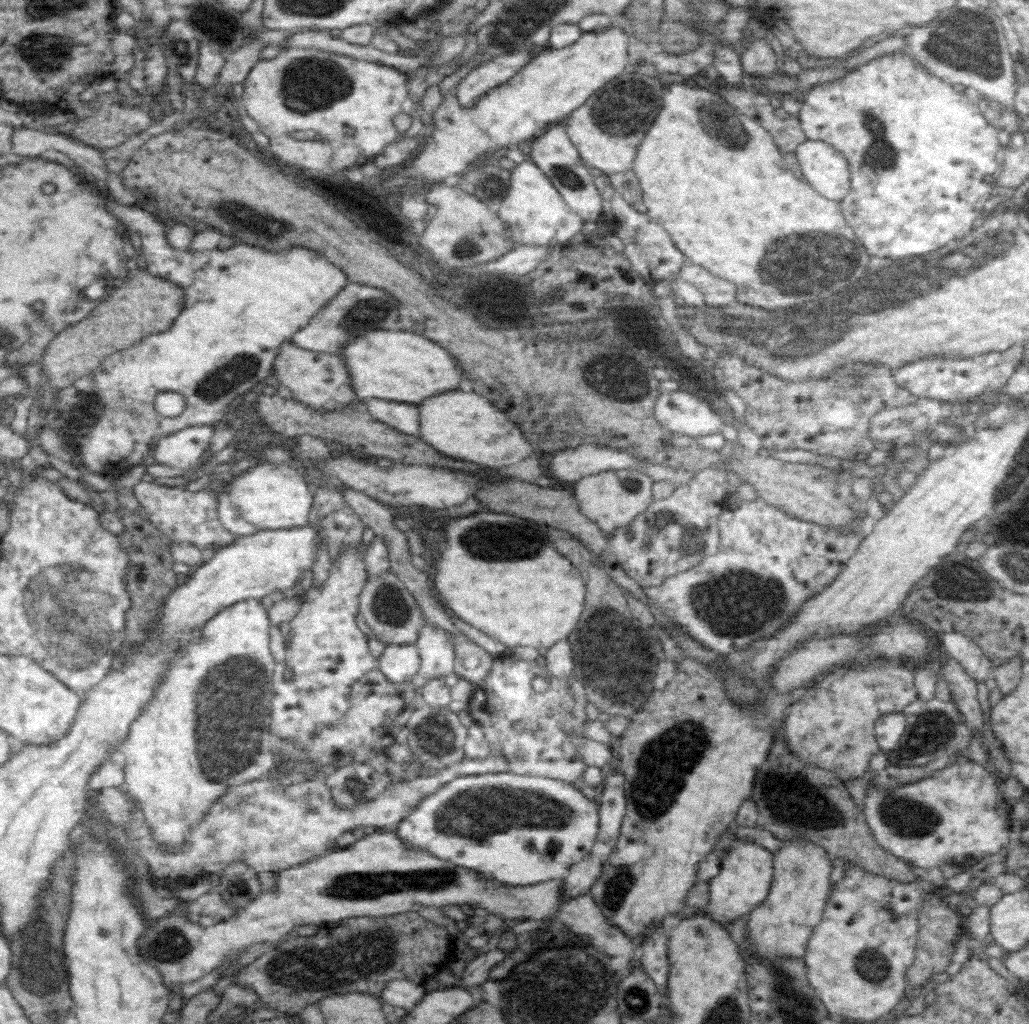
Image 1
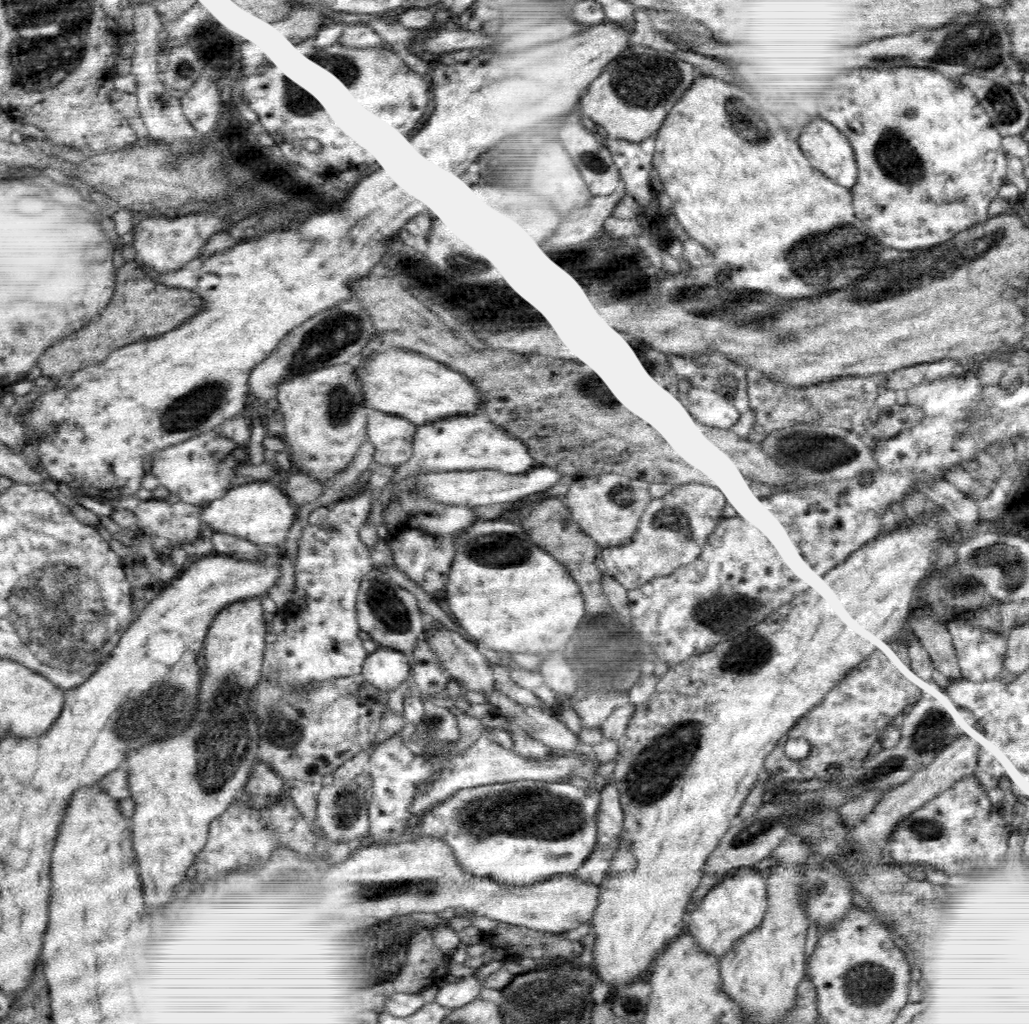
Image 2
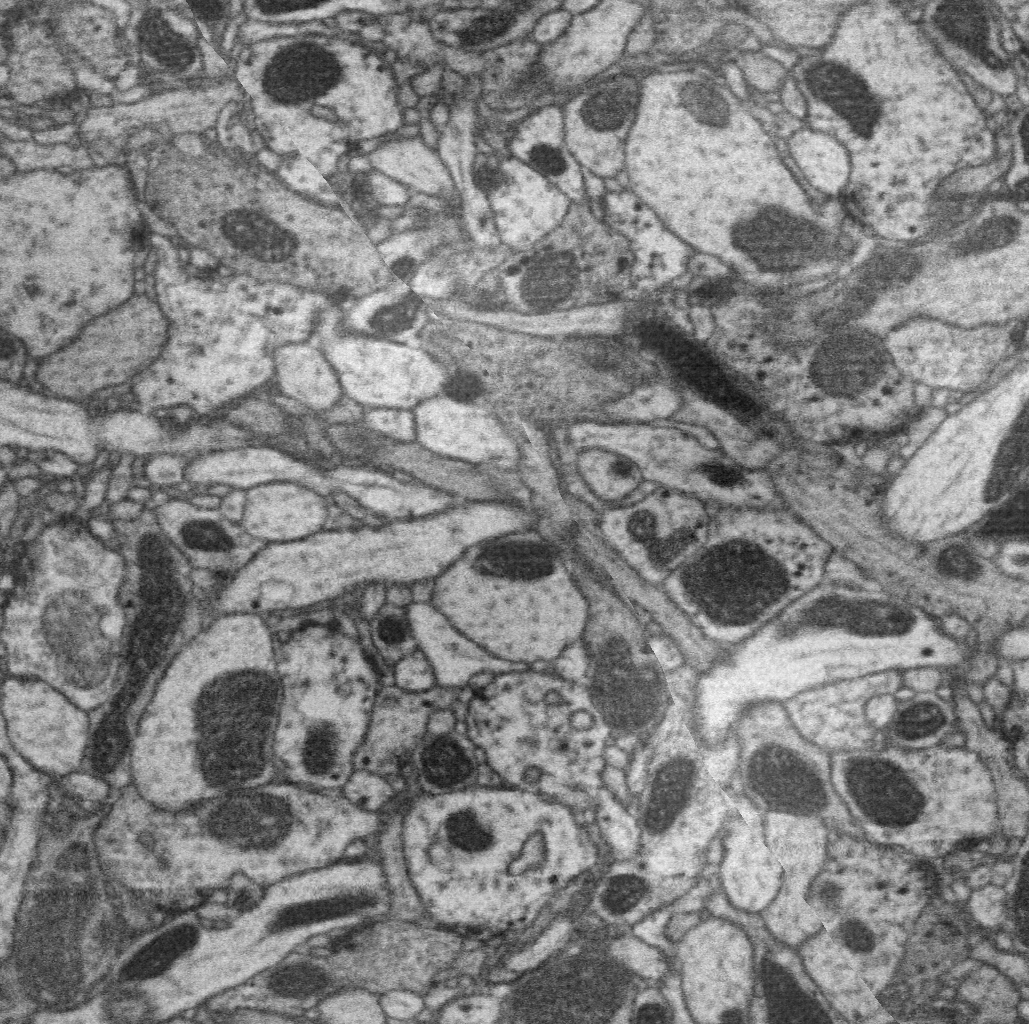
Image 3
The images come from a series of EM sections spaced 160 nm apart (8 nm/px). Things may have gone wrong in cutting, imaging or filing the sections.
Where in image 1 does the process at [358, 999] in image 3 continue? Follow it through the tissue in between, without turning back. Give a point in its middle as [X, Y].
[358, 1023]

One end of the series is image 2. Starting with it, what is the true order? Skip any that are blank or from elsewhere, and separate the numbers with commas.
2, 1, 3

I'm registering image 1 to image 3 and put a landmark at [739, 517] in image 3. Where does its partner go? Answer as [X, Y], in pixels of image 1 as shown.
[748, 530]

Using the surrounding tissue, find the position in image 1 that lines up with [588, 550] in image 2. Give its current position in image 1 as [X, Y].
[596, 542]

